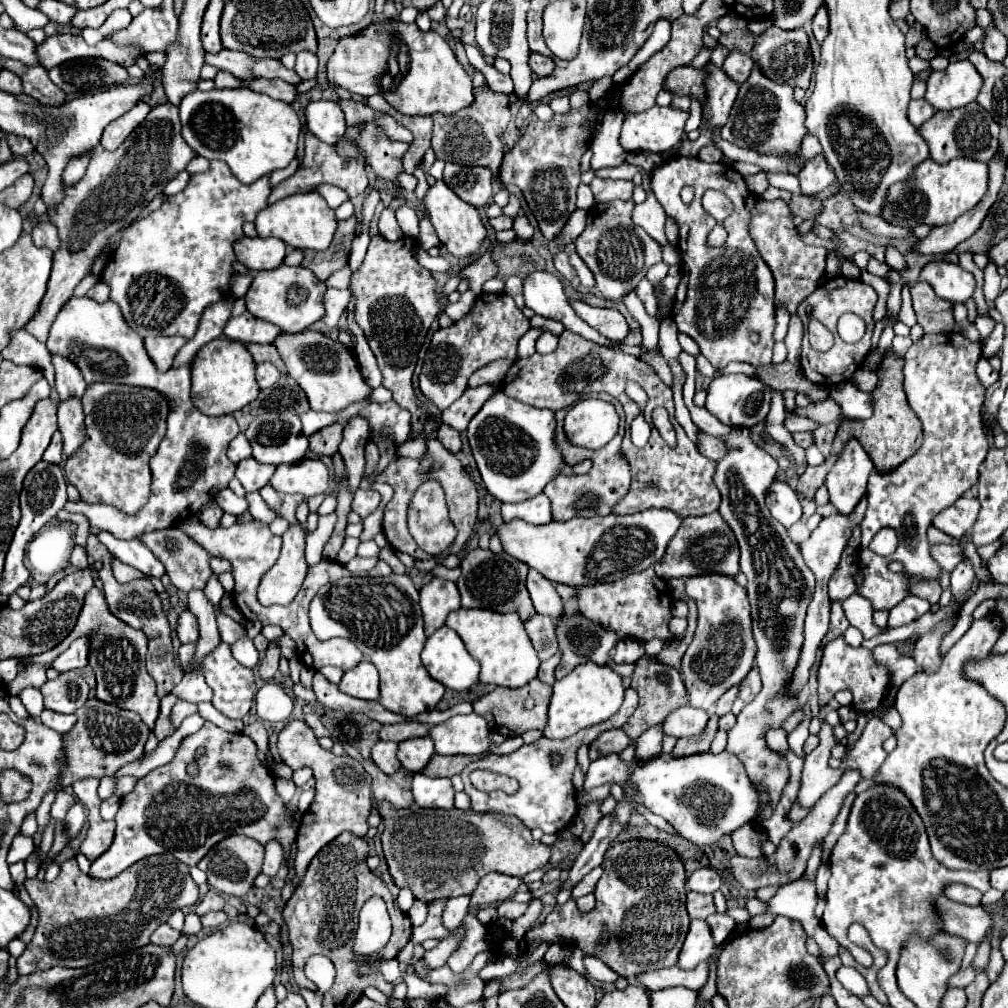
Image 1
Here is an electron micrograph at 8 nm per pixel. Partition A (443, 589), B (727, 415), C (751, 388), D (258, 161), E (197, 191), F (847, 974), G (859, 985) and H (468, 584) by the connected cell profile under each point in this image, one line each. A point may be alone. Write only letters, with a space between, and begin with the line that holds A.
A
B C
D
E
F G
H

